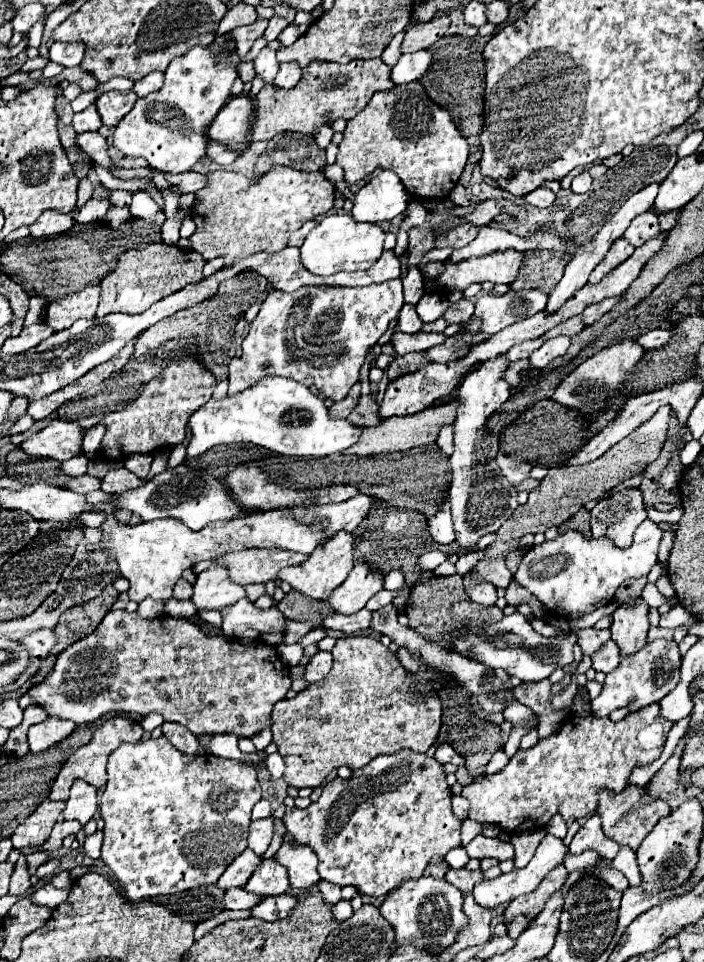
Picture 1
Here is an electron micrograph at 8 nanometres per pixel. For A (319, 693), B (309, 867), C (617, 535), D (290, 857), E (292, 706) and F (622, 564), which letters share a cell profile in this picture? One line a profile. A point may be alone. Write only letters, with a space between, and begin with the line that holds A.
A E
B D
C
F

